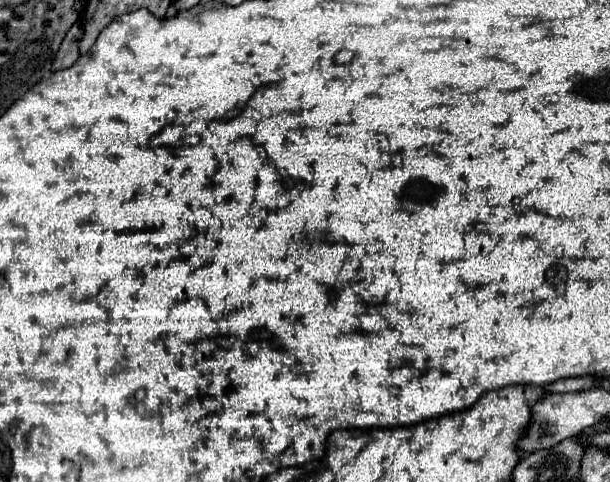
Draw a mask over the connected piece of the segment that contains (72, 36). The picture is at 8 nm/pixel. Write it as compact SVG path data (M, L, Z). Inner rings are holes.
M76 23L76 25L68 31L66 39L62 41L62 47L60 47L60 51L58 51L56 59L54 59L54 67L52 67L52 71L66 69L66 67L70 67L70 65L76 63L76 59L80 57L78 43L80 43L82 37L84 37L84 29L82 29L80 23Z

